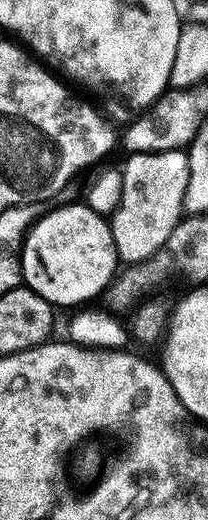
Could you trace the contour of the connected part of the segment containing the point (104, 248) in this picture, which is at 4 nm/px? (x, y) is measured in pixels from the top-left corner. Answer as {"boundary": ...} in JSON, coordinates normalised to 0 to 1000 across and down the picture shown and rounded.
{"boundary":[[[404,388],[332,390],[317,398],[274,398],[260,406],[221,404],[120,446],[91,496],[101,502],[101,533],[115,550],[144,552],[188,571],[250,583],[260,592],[351,590],[365,583],[409,587],[447,575],[505,550],[524,552],[567,527],[572,500],[543,469],[543,450],[524,440],[529,423],[476,412]]]}

